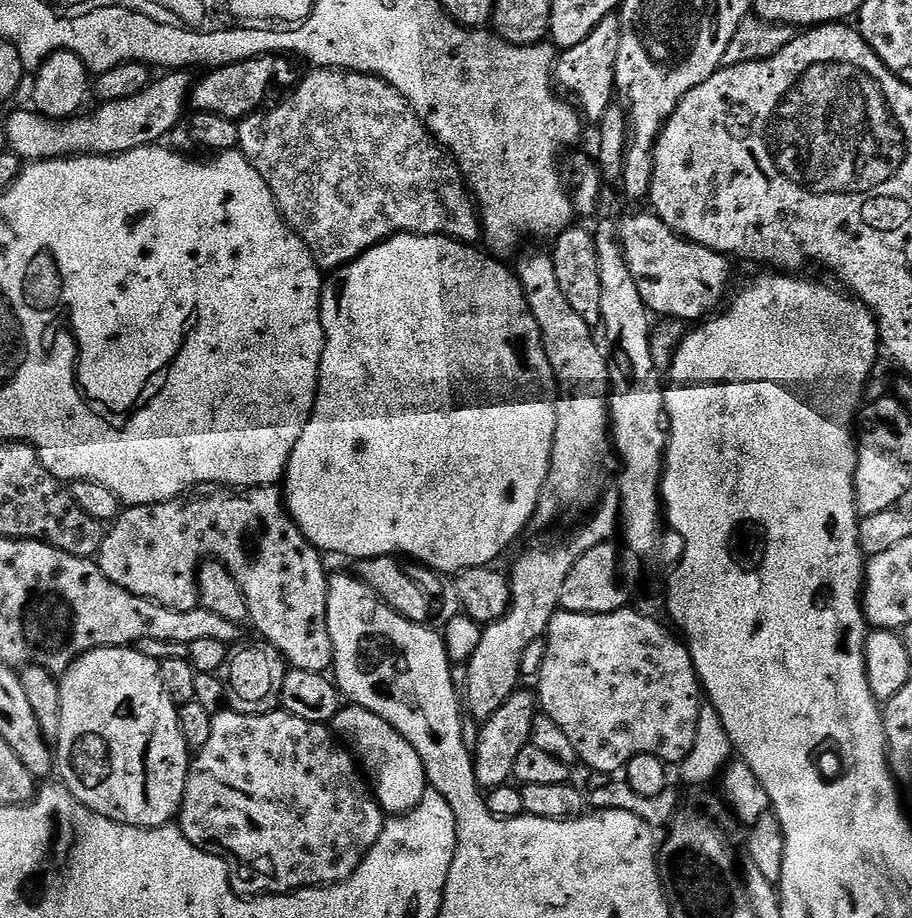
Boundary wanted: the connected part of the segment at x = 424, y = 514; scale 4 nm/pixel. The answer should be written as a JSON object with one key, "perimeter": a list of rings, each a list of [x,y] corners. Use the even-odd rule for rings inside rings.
{"perimeter":[[[400,232],[396,236],[391,236],[389,240],[383,240],[382,243],[366,250],[361,256],[351,260],[349,264],[344,264],[341,268],[335,269],[325,279],[324,289],[320,295],[320,321],[324,331],[324,349],[322,350],[322,362],[320,363],[320,381],[316,387],[316,401],[314,402],[312,417],[306,422],[306,430],[302,430],[302,438],[298,438],[298,446],[294,446],[294,450],[290,454],[288,470],[284,473],[282,481],[282,499],[289,516],[302,530],[302,534],[306,539],[314,547],[319,548],[321,553],[329,554],[328,552],[333,552],[336,556],[353,556],[353,561],[356,562],[372,560],[375,556],[396,556],[399,553],[401,557],[413,556],[414,559],[421,560],[426,567],[433,568],[436,572],[455,574],[467,568],[486,568],[495,565],[497,563],[496,559],[523,534],[524,527],[529,527],[532,524],[532,515],[536,513],[536,507],[542,494],[542,486],[546,482],[550,470],[550,458],[554,450],[558,385],[556,376],[552,373],[550,362],[544,353],[544,343],[540,340],[540,331],[530,314],[524,291],[515,271],[511,267],[507,268],[504,262],[493,258],[487,251],[477,248],[463,240],[453,240],[451,236],[415,236],[409,232]]]}

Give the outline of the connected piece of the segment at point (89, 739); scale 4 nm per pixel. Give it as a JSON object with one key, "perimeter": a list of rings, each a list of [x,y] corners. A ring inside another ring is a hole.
{"perimeter":[[[135,647],[127,648],[95,648],[79,656],[75,662],[59,677],[60,693],[62,694],[62,730],[54,741],[54,768],[59,779],[90,810],[110,818],[114,822],[122,822],[139,828],[162,828],[171,825],[179,817],[180,807],[184,801],[184,791],[188,781],[190,767],[190,749],[180,729],[180,710],[166,694],[160,677],[160,661],[146,658]]]}

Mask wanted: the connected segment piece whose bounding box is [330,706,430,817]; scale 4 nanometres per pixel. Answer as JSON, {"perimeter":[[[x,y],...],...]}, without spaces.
{"perimeter":[[[344,706],[330,727],[358,761],[372,789],[372,795],[384,813],[389,817],[402,816],[414,810],[418,802],[422,802],[430,790],[422,758],[418,758],[418,750],[414,750],[414,746],[410,746],[410,742],[406,742],[406,738],[402,738],[402,734],[398,734],[390,722],[382,722],[378,714],[370,714],[370,710],[365,708]]]}

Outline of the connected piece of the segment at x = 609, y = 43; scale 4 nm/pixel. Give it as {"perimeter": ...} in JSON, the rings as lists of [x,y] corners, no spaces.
{"perimeter":[[[613,14],[602,18],[586,42],[578,46],[563,49],[559,53],[560,61],[554,64],[554,84],[557,89],[578,109],[585,121],[598,122],[602,114],[613,105],[616,87],[616,63],[618,62],[618,42],[622,38],[620,17]]]}

